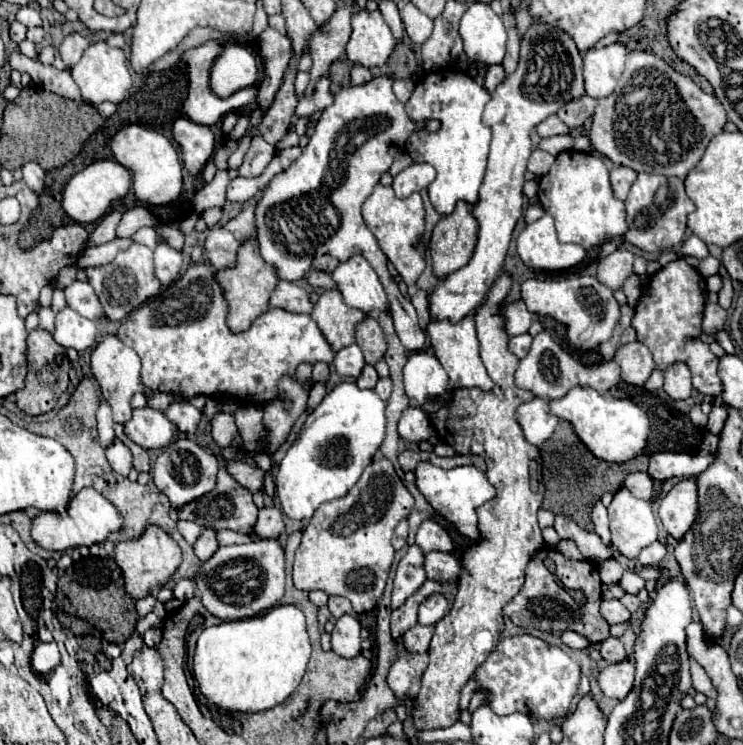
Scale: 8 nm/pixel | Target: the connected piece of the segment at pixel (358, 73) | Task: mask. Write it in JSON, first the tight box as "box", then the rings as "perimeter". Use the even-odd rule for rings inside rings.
{"box":[352,65,372,85],"perimeter":[[[362,65],[352,67],[352,85],[364,85],[370,79],[372,79],[372,75],[370,75],[370,71],[366,67],[362,67]]]}

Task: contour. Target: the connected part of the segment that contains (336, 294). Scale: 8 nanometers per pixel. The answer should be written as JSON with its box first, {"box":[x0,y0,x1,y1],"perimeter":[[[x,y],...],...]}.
{"box":[312,289,368,351],"perimeter":[[[338,289],[324,291],[312,311],[312,319],[318,323],[334,351],[354,343],[356,325],[362,323],[366,317],[368,315],[360,309],[348,307]]]}

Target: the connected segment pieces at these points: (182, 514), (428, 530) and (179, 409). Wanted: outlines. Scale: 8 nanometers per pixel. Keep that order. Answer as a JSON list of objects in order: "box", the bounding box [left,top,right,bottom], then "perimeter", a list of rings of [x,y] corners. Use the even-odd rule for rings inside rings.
[{"box":[174,467,258,533],"perimeter":[[[220,467],[218,473],[218,483],[216,487],[202,495],[200,499],[194,499],[192,503],[186,503],[182,509],[174,509],[178,519],[190,519],[202,527],[210,527],[210,529],[232,529],[232,531],[240,531],[240,533],[250,533],[256,517],[258,517],[258,507],[252,501],[252,493],[248,489],[244,489],[242,485],[238,485],[238,481],[234,481],[234,477],[226,471],[226,467]]]},{"box":[416,519,454,553],"perimeter":[[[432,519],[422,521],[422,525],[416,533],[416,545],[424,553],[428,553],[428,551],[452,551],[454,549],[448,531]]]},{"box":[166,401,200,435],"perimeter":[[[180,401],[180,403],[172,403],[166,411],[166,417],[178,427],[178,431],[194,435],[198,423],[200,423],[200,411],[190,405],[188,401]]]}]

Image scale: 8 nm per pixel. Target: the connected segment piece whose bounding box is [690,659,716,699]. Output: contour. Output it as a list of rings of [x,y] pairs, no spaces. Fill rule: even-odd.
[[[690,659],[690,673],[692,673],[692,687],[696,691],[702,691],[708,699],[716,699],[716,689],[712,685],[710,677],[706,675],[706,671],[694,659]]]

